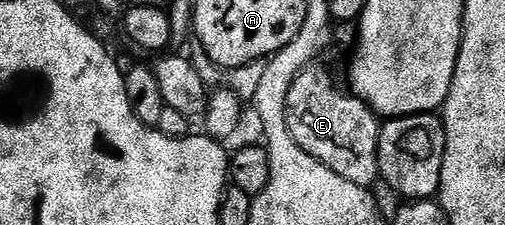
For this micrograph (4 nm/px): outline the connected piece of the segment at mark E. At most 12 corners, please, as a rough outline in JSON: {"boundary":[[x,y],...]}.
{"boundary":[[321,66],[285,99],[291,138],[339,178],[378,183],[379,117]]}

